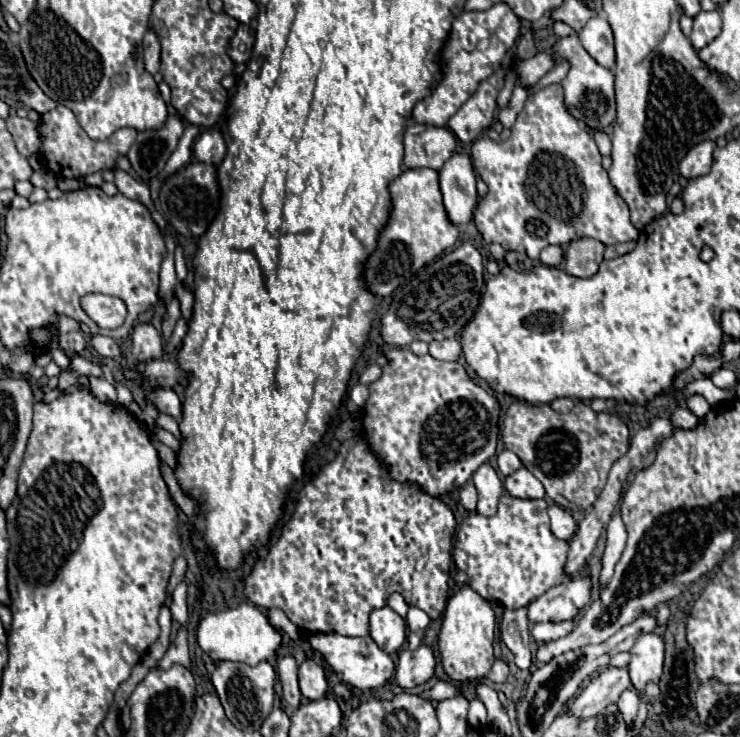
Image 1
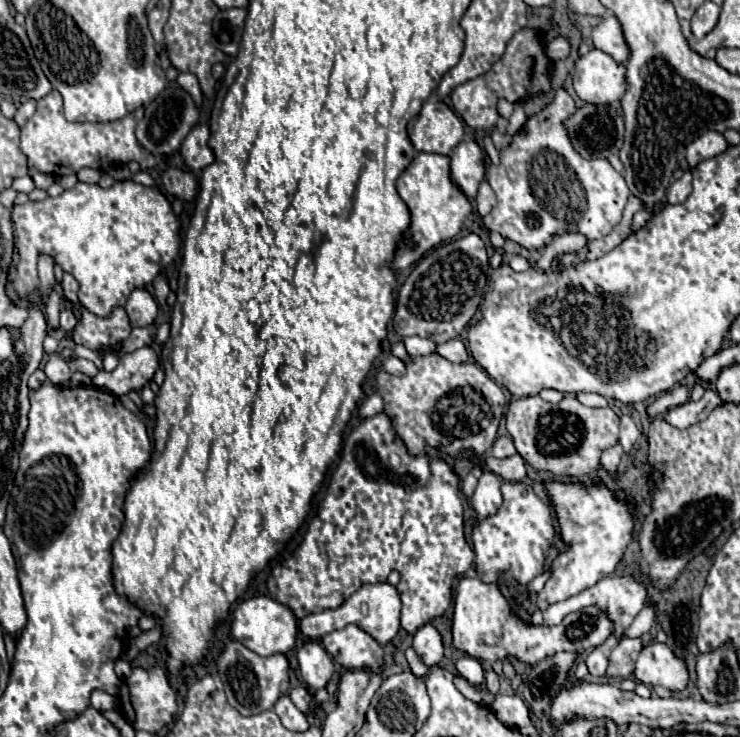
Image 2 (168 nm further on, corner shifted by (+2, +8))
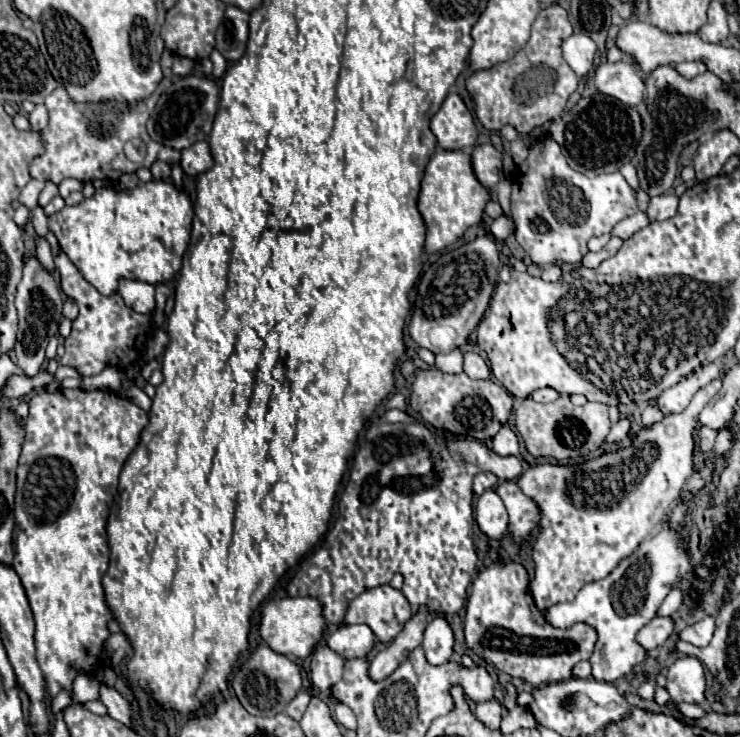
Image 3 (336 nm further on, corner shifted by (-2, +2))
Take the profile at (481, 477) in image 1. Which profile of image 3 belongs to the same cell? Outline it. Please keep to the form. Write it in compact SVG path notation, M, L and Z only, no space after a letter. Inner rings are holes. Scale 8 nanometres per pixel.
M486 490L486 494L478 498L476 522L480 530L492 540L500 540L508 534L508 512L496 490Z

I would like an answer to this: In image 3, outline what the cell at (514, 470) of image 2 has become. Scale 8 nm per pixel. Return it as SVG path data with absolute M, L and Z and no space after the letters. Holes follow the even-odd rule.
M386 410L382 416L374 418L366 430L364 442L354 456L350 470L350 480L344 488L344 494L338 502L338 518L332 530L326 534L322 544L310 556L300 562L296 576L288 586L290 596L314 596L324 606L324 618L328 624L342 624L346 606L362 594L366 588L376 588L390 584L392 576L400 572L404 576L402 594L408 598L412 610L418 610L420 604L430 606L434 614L456 614L468 594L468 584L476 574L476 550L472 542L474 523L472 478L482 470L502 468L502 480L514 480L522 474L520 460L516 456L500 458L492 448L486 448L484 442L476 440L450 440L446 436L432 434L422 422L402 410ZM452 444L462 446L462 454L452 450Z

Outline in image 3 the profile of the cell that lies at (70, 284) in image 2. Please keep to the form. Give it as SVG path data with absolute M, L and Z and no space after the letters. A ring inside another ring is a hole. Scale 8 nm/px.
M58 250L58 256L54 256L54 264L60 274L60 286L64 294L76 298L80 306L80 314L72 322L72 332L64 342L66 354L64 358L60 358L60 364L76 368L80 376L94 376L102 372L106 366L116 366L120 370L126 370L126 366L132 366L140 358L138 340L146 338L152 332L154 312L138 314L122 302L120 294L116 292L110 296L100 294L92 284L84 280L84 276L78 272L78 268L70 262L70 258L62 250ZM92 364L96 364L98 368L92 368Z

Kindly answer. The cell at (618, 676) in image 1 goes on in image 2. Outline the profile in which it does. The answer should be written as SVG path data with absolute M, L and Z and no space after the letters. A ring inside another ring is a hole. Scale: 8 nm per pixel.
M622 638L618 642L618 646L612 650L610 658L608 658L608 668L606 668L606 680L612 678L632 678L632 670L634 670L634 660L638 656L638 652L642 650L642 640L634 638Z

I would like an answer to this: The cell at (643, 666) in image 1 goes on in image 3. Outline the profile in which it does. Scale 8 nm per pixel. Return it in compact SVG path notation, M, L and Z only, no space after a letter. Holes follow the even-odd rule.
M694 656L676 658L676 662L668 668L668 684L666 690L676 702L702 704L706 692L706 674L702 662Z

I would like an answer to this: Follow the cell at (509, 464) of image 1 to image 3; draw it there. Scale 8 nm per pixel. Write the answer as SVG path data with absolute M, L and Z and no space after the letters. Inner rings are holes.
M502 426L492 438L492 450L500 456L518 456L518 438L510 426Z

